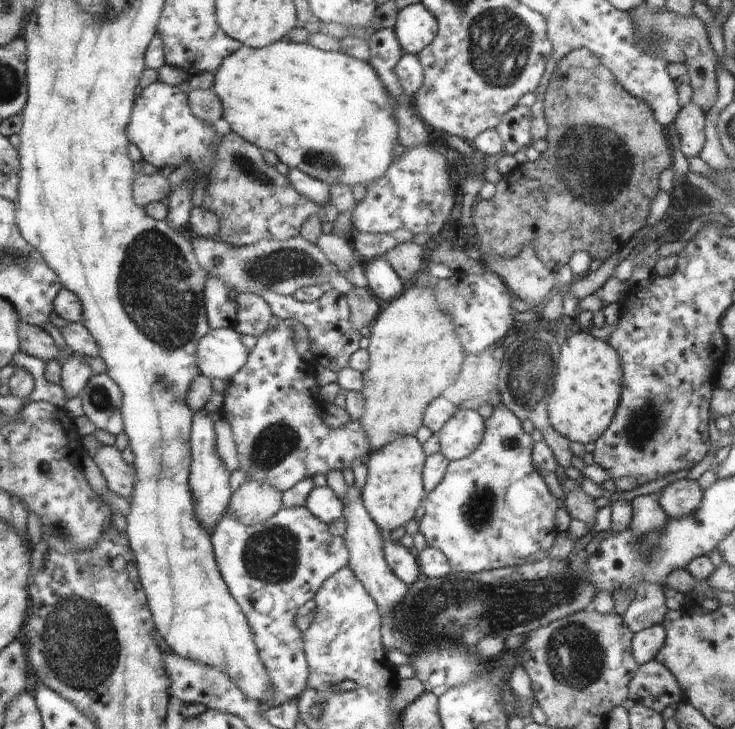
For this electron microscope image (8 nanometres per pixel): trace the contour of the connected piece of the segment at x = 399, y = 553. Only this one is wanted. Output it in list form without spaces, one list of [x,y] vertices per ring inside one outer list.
[[[383,537],[385,544],[385,560],[395,576],[407,586],[418,581],[420,574],[417,556],[414,550],[404,548],[400,542],[391,541],[390,537]]]

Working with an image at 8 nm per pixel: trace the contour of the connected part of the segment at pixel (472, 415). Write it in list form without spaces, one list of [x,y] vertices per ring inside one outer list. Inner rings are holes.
[[[474,408],[458,409],[438,432],[439,452],[449,462],[465,458],[479,446],[483,433],[483,418]]]

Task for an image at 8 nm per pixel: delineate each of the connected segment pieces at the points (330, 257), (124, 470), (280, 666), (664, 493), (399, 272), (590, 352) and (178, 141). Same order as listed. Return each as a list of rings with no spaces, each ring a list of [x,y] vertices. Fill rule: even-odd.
[[[334,233],[322,234],[318,238],[317,246],[326,256],[326,259],[335,265],[335,268],[343,276],[351,270],[356,251],[352,248],[351,241],[344,240]]]
[[[100,446],[91,462],[98,466],[111,492],[128,500],[131,499],[135,483],[135,468],[133,464],[126,464],[116,447]]]
[[[304,505],[283,507],[268,521],[256,525],[243,524],[229,506],[211,533],[211,544],[220,575],[230,595],[246,616],[260,661],[271,681],[273,695],[271,701],[267,702],[268,707],[300,699],[306,689],[309,669],[304,653],[303,633],[295,624],[296,614],[304,604],[316,597],[316,592],[320,591],[331,575],[348,566],[349,551],[343,538],[332,536],[328,525],[313,516]]]
[[[676,480],[661,490],[659,506],[668,518],[691,516],[701,506],[703,492],[698,480]]]
[[[411,241],[396,246],[387,253],[385,258],[400,281],[408,286],[413,281],[413,277],[419,274],[418,270],[422,268],[423,255],[424,247]]]
[[[541,330],[532,334],[533,339],[542,340],[550,346],[552,360],[557,364],[554,392],[547,408],[549,424],[572,443],[596,443],[612,423],[620,403],[623,373],[619,357],[606,342],[585,330],[572,334],[562,346],[557,343],[554,332]]]
[[[159,81],[146,86],[142,94],[135,99],[131,118],[126,128],[126,137],[130,143],[136,144],[146,163],[162,170],[166,165],[177,168],[184,160],[193,162],[194,178],[191,186],[197,181],[196,170],[202,168],[206,182],[213,182],[211,168],[215,158],[215,149],[222,140],[214,126],[203,124],[195,118],[188,106],[187,95],[179,86],[169,86]],[[198,162],[198,164],[194,163]]]

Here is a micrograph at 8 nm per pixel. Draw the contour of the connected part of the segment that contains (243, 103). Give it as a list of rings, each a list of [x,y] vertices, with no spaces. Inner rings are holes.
[[[285,39],[264,47],[251,48],[243,45],[237,52],[228,56],[220,69],[214,74],[213,92],[223,105],[223,119],[230,124],[232,131],[243,140],[250,142],[260,150],[271,150],[278,160],[290,169],[304,172],[312,179],[321,181],[329,187],[340,184],[354,189],[355,186],[368,187],[385,176],[387,169],[393,164],[394,146],[399,143],[397,121],[393,113],[393,98],[388,94],[368,61],[362,61],[339,51],[322,51],[305,43],[294,43]]]

